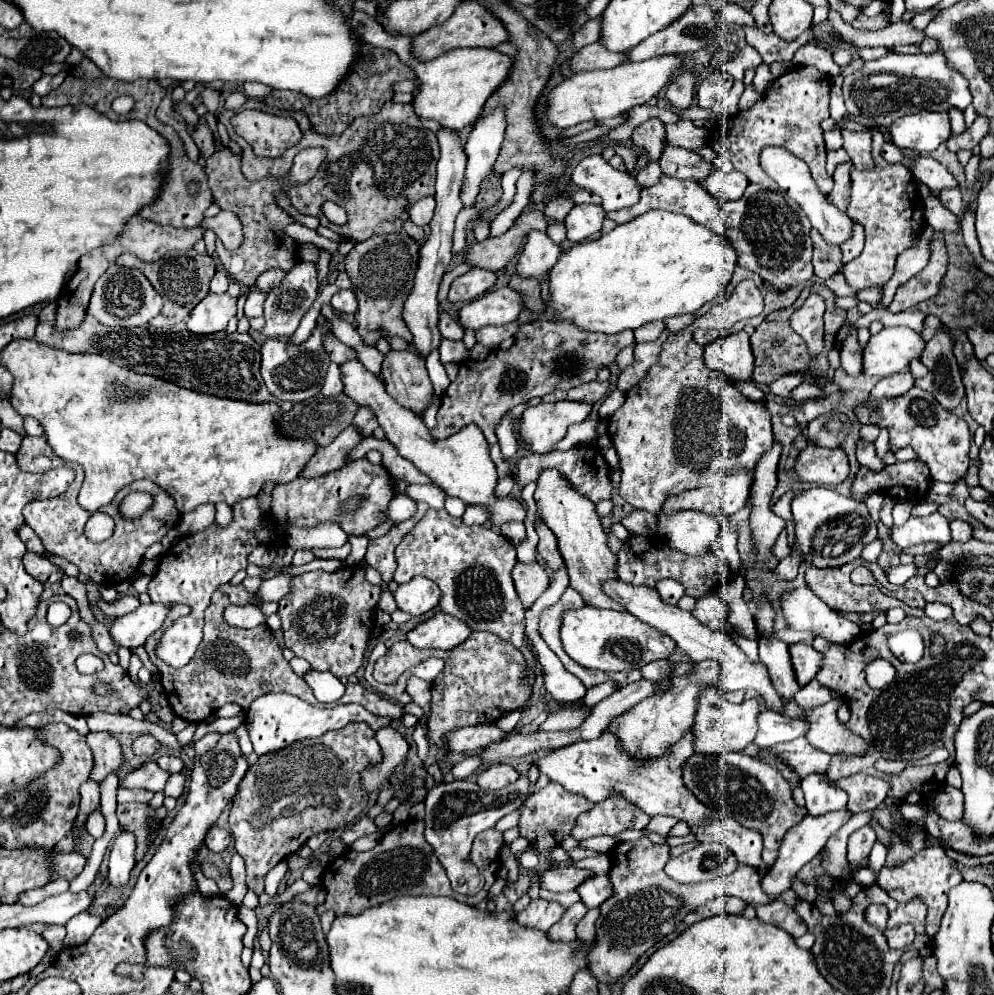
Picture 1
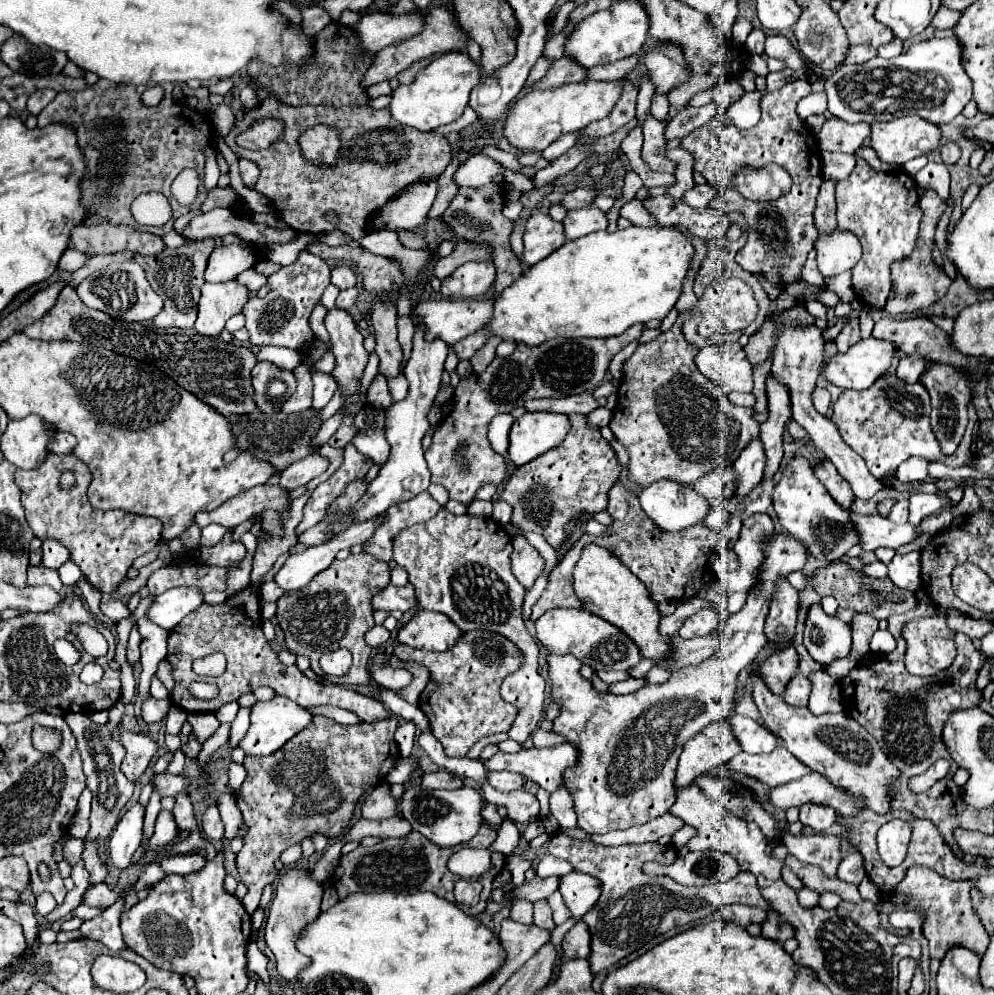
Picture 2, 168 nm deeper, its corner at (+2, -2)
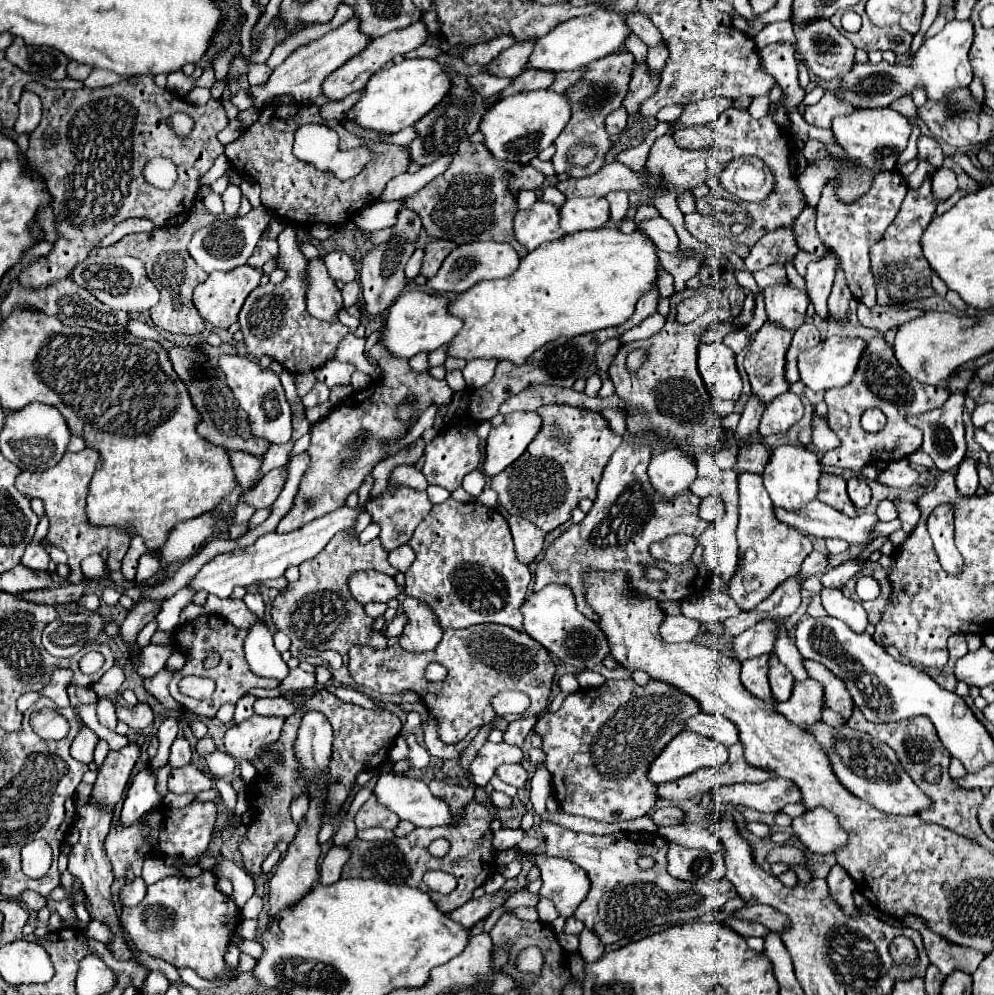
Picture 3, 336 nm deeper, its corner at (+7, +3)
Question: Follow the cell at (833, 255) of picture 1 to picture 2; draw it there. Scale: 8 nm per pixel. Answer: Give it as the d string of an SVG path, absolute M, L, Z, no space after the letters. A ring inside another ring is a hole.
M811 250L811 254L807 256L807 262L803 266L803 280L811 286L823 286L823 276L817 270L817 262L815 262L815 250Z

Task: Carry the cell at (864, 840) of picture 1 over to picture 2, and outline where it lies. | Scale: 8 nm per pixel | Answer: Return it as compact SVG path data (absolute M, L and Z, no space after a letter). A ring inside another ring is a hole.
M855 852L847 854L841 860L841 864L839 864L837 878L843 880L843 882L849 882L849 884L859 886L861 880L865 878L865 874L863 874L863 858L859 858L859 854L855 854Z

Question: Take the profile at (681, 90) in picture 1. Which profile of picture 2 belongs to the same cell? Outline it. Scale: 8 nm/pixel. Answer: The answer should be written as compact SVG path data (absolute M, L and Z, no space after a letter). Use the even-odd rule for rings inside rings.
M665 40L645 42L643 64L649 70L651 80L655 82L657 92L669 92L687 80L687 66L683 52Z

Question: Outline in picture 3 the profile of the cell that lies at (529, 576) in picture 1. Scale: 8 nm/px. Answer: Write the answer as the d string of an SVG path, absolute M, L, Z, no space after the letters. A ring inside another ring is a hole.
M510 517L510 531L514 537L514 545L516 545L516 555L522 563L530 565L536 561L536 557L542 551L542 543L544 543L544 533L530 521L522 519L522 517Z

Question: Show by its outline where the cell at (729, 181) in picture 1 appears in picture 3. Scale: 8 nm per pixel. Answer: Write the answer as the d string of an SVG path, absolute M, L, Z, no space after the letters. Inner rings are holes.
M680 193L678 195L678 207L682 213L690 213L696 209L696 199L692 193Z

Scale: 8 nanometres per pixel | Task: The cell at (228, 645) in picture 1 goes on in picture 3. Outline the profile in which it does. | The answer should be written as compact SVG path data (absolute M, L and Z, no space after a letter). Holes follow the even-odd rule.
M200 615L196 617L192 623L190 623L192 629L182 629L182 625L178 625L178 629L172 631L172 643L174 647L184 653L186 657L186 665L172 677L170 681L170 695L182 703L188 711L192 713L198 713L198 715L206 715L206 717L214 717L216 711L220 709L220 705L224 703L236 703L242 695L248 693L248 689L252 687L264 687L264 689L276 689L280 687L280 681L270 681L270 679L264 679L264 677L258 677L254 673L250 673L250 667L246 665L246 657L242 653L244 649L244 641L248 637L248 629L236 629L232 623L228 623L226 619L222 619L220 615ZM208 649L214 649L220 653L220 663L218 667L214 669L204 669L202 661L204 661L204 653ZM184 675L200 675L200 677L210 677L216 681L216 691L212 695L212 699L206 701L196 701L196 699L190 699L190 697L184 697L180 695L178 691L178 681L184 677Z

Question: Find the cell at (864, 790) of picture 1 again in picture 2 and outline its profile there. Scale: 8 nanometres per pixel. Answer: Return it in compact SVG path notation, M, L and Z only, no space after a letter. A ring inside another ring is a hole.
M807 774L799 780L771 788L767 796L771 804L783 810L791 806L801 808L803 804L821 804L835 808L839 814L855 814L855 810L863 808L863 802L831 786L831 782L827 782L827 778L819 778L819 774Z

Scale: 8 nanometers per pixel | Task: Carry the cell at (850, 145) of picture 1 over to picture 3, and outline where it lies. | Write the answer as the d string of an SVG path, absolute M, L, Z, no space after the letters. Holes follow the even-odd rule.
M826 91L824 97L816 103L816 105L810 105L806 107L804 111L804 119L806 123L810 125L816 125L816 127L822 127L822 129L830 129L832 125L832 119L836 115L850 115L854 109L846 103L842 103L834 91Z

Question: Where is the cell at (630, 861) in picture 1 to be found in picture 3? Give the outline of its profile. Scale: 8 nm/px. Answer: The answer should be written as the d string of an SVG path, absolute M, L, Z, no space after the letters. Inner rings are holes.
M542 819L542 835L546 839L548 857L562 857L582 867L590 877L590 891L578 905L574 917L580 919L604 945L618 943L634 933L656 925L678 925L694 921L708 911L722 907L738 893L726 879L708 883L686 883L670 877L666 871L666 839L658 833L612 833L586 835L570 831L558 823ZM640 855L656 857L656 867L640 871L636 859Z

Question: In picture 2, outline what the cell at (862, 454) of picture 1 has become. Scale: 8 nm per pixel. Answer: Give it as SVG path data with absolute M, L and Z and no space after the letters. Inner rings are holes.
M883 374L867 390L841 392L841 396L837 398L837 402L833 406L831 420L837 424L837 430L843 438L843 442L847 446L851 446L857 454L861 454L869 472L875 478L881 478L885 474L893 474L897 470L897 466L911 456L921 456L925 460L939 460L943 456L939 450L939 444L935 442L935 436L931 434L931 428L929 428L929 412L931 412L929 392L921 382L907 384L907 382L899 380L895 374Z

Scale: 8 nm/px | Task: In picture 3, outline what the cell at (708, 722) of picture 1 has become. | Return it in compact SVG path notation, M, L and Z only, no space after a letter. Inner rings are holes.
M678 733L650 765L648 777L660 785L694 773L700 767L716 767L726 763L728 749L714 739L698 733Z

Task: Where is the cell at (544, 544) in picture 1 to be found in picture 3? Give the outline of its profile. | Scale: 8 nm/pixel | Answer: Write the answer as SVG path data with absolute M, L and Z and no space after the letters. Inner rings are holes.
M544 405L538 413L544 421L540 433L510 469L490 479L490 487L498 493L500 505L510 515L534 521L538 529L550 533L570 519L580 499L596 499L602 471L622 445L622 437L614 435L606 419L596 411L570 405Z

